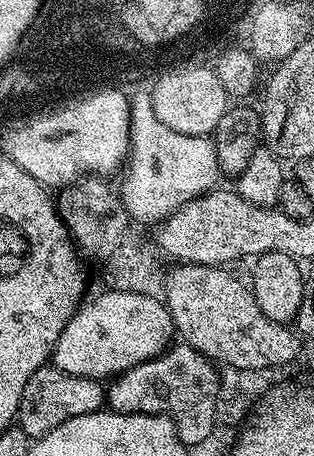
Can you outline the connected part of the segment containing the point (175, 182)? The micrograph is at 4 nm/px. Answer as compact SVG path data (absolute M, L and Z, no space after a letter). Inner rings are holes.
M138 101L136 105L135 127L131 133L132 141L128 148L126 166L122 171L124 180L121 181L120 187L118 183L120 204L124 206L129 220L136 222L137 219L140 223L159 225L169 219L175 211L197 199L199 195L207 195L219 184L216 182L221 182L215 142L207 135L183 135L174 133L173 130L165 130L152 118L152 111L149 111L146 101Z

